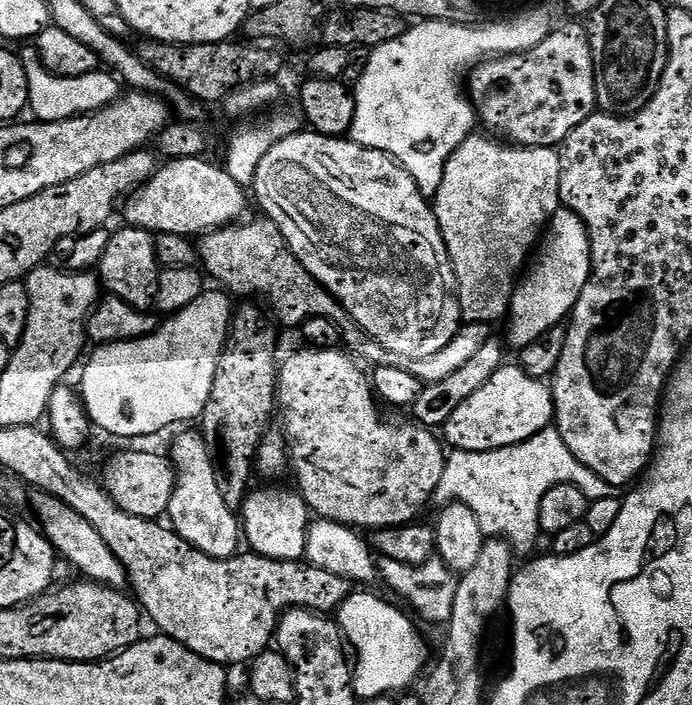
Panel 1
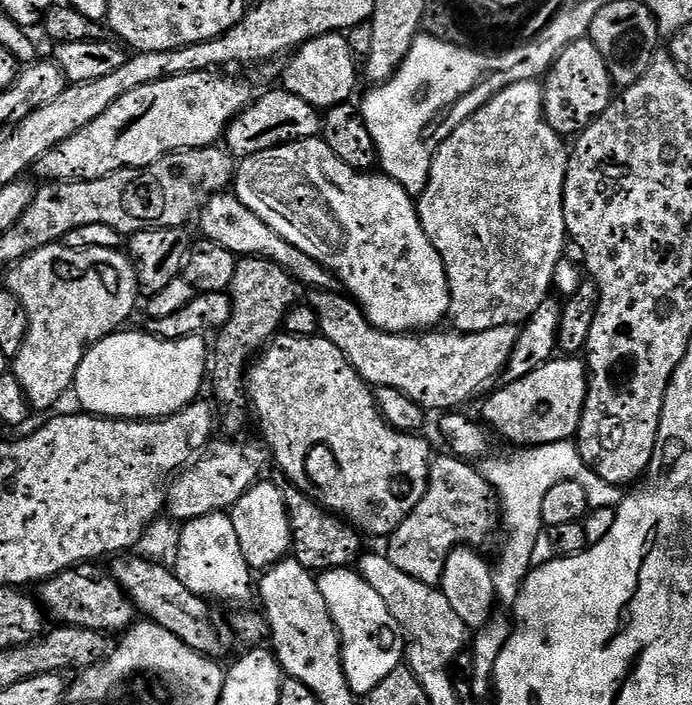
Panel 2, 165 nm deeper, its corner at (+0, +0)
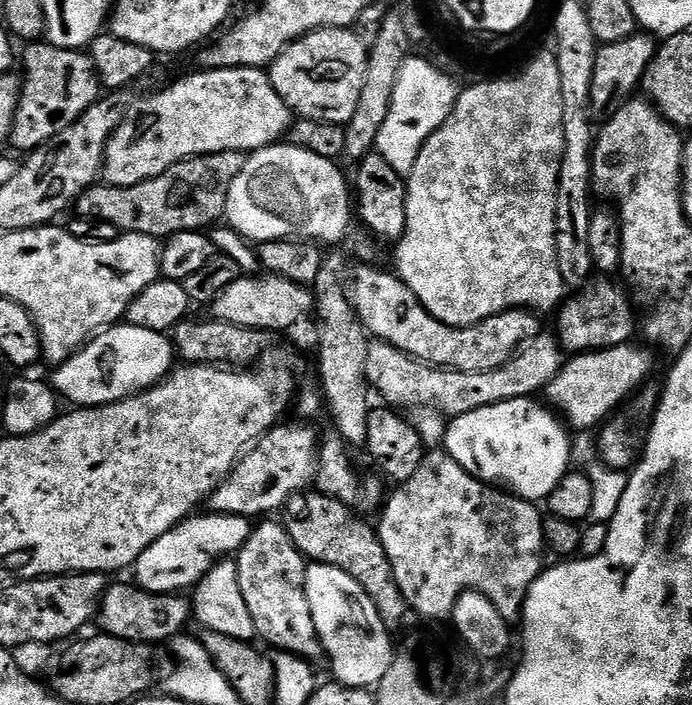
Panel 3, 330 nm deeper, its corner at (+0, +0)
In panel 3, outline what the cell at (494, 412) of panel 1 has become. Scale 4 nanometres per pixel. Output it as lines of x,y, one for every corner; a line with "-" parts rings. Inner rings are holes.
629,342
617,348
598,348
565,359
560,372
548,384
546,397
569,429
599,429
632,391
645,387
644,379
652,372
652,356
647,347
635,348
634,345

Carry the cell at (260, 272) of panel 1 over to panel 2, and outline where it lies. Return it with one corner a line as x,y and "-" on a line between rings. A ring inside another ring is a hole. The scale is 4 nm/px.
319,290
311,293
310,305
320,320
320,332
350,362
350,366
368,383
369,386
381,388
382,386
394,386
394,390
402,390
406,398
414,398
425,410
432,408
439,414
449,410
460,410
467,400
472,400
492,379
503,373
506,362
514,350
514,342
518,342
521,325
507,324
506,326
494,326
482,328
479,332
440,332
444,330
432,330
427,334
405,334
403,332
384,332
376,328
364,317
360,305
355,303
351,296
341,294
339,291
322,292

